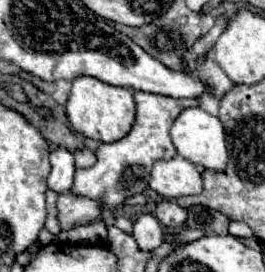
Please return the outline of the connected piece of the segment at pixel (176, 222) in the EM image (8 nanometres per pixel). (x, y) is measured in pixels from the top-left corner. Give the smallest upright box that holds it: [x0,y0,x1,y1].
[155,200,187,230]

